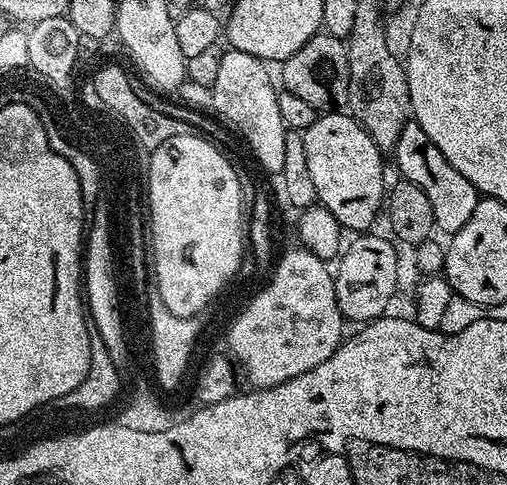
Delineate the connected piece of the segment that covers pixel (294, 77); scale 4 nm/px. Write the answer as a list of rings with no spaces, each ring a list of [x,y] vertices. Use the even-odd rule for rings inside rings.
[[[324,32],[313,34],[311,40],[299,48],[299,52],[280,63],[279,70],[280,85],[295,96],[300,96],[318,112],[336,111],[349,101],[349,47],[340,38]]]

